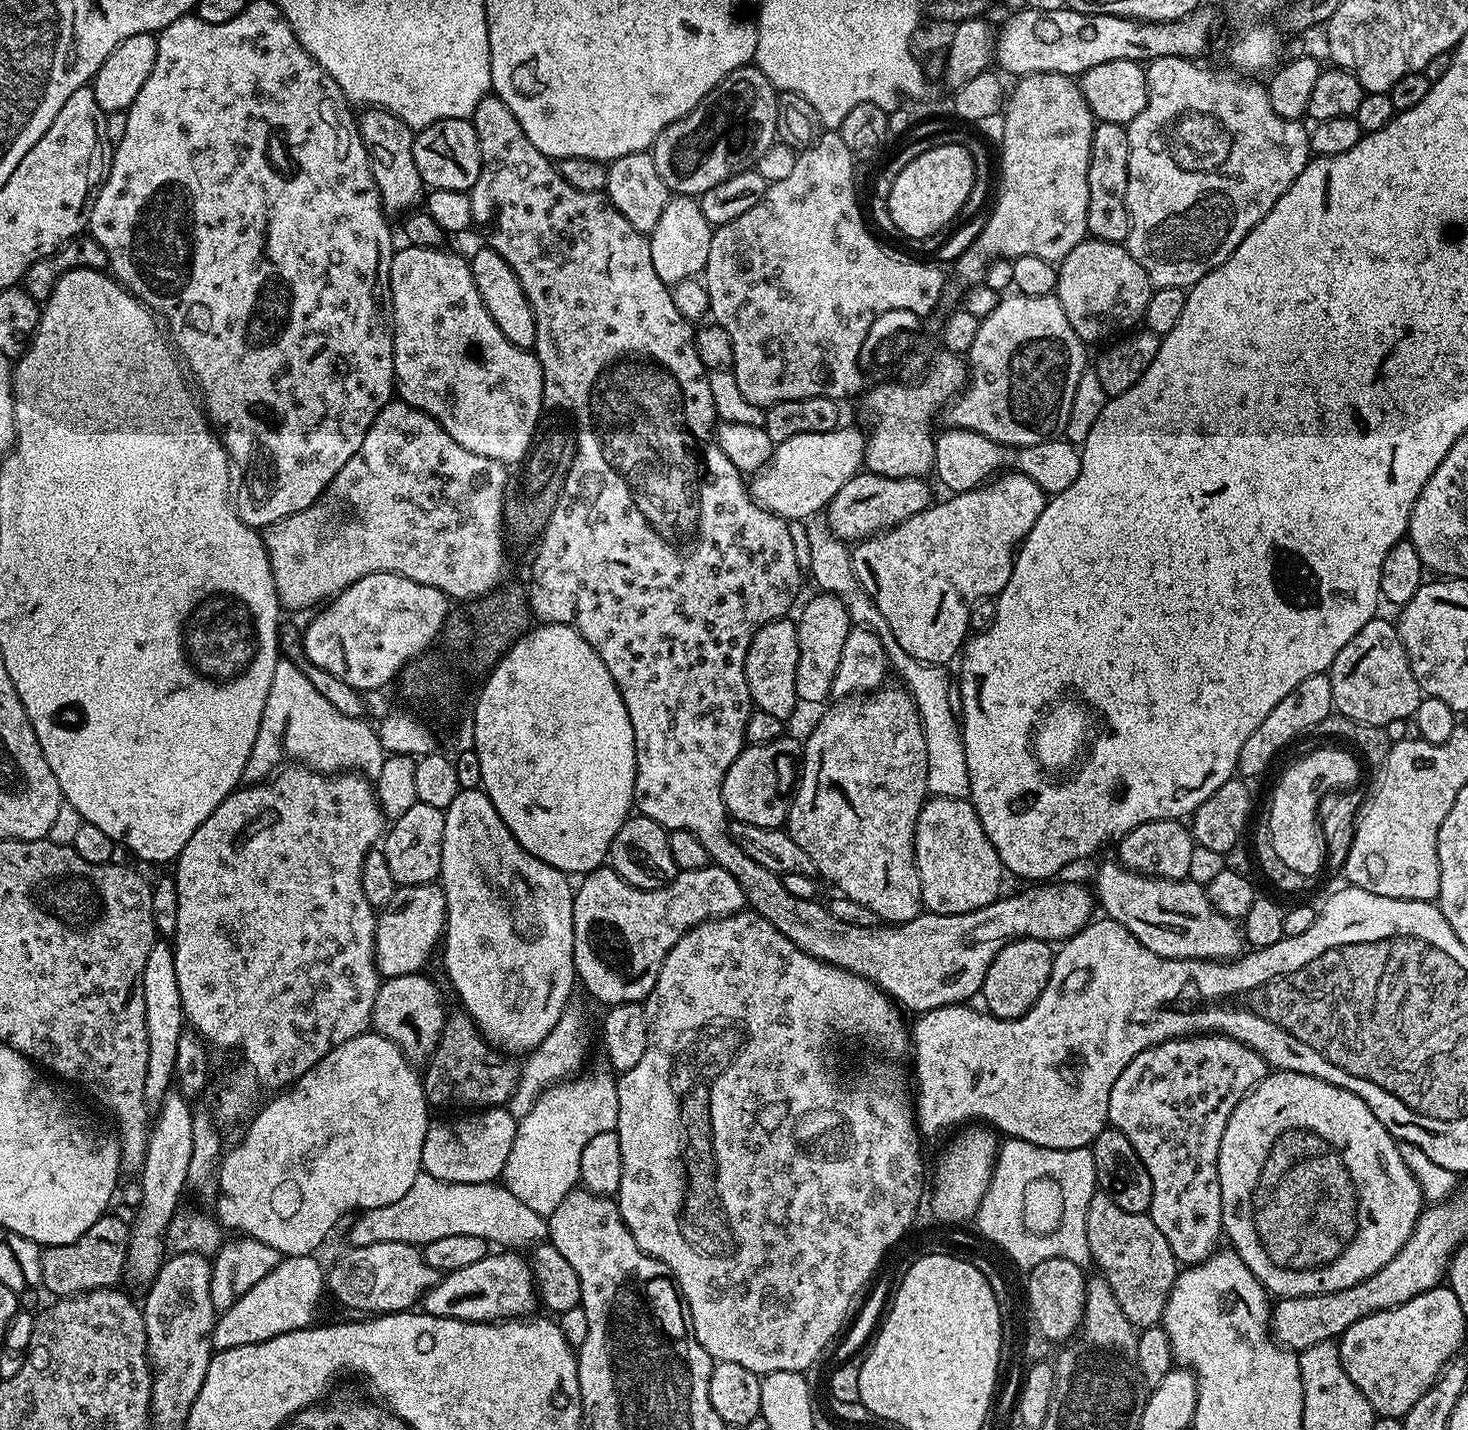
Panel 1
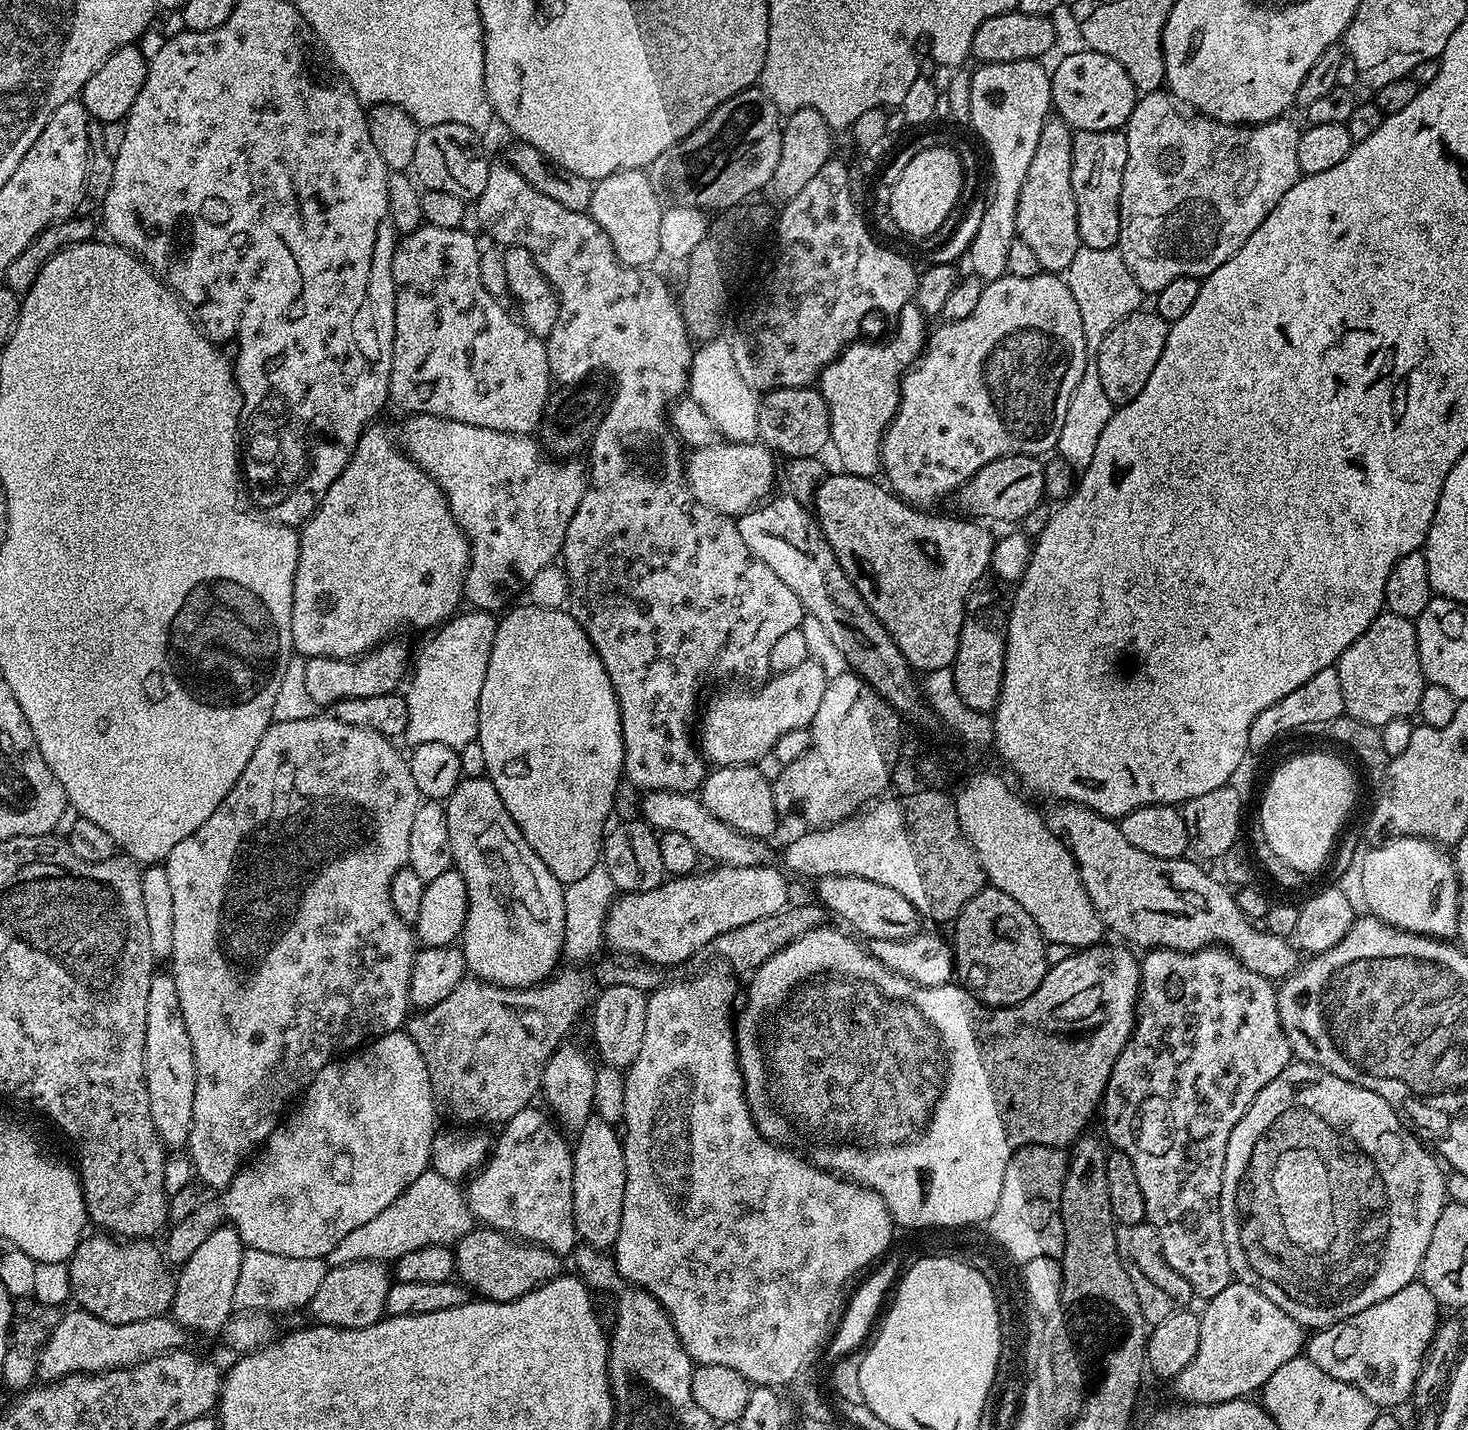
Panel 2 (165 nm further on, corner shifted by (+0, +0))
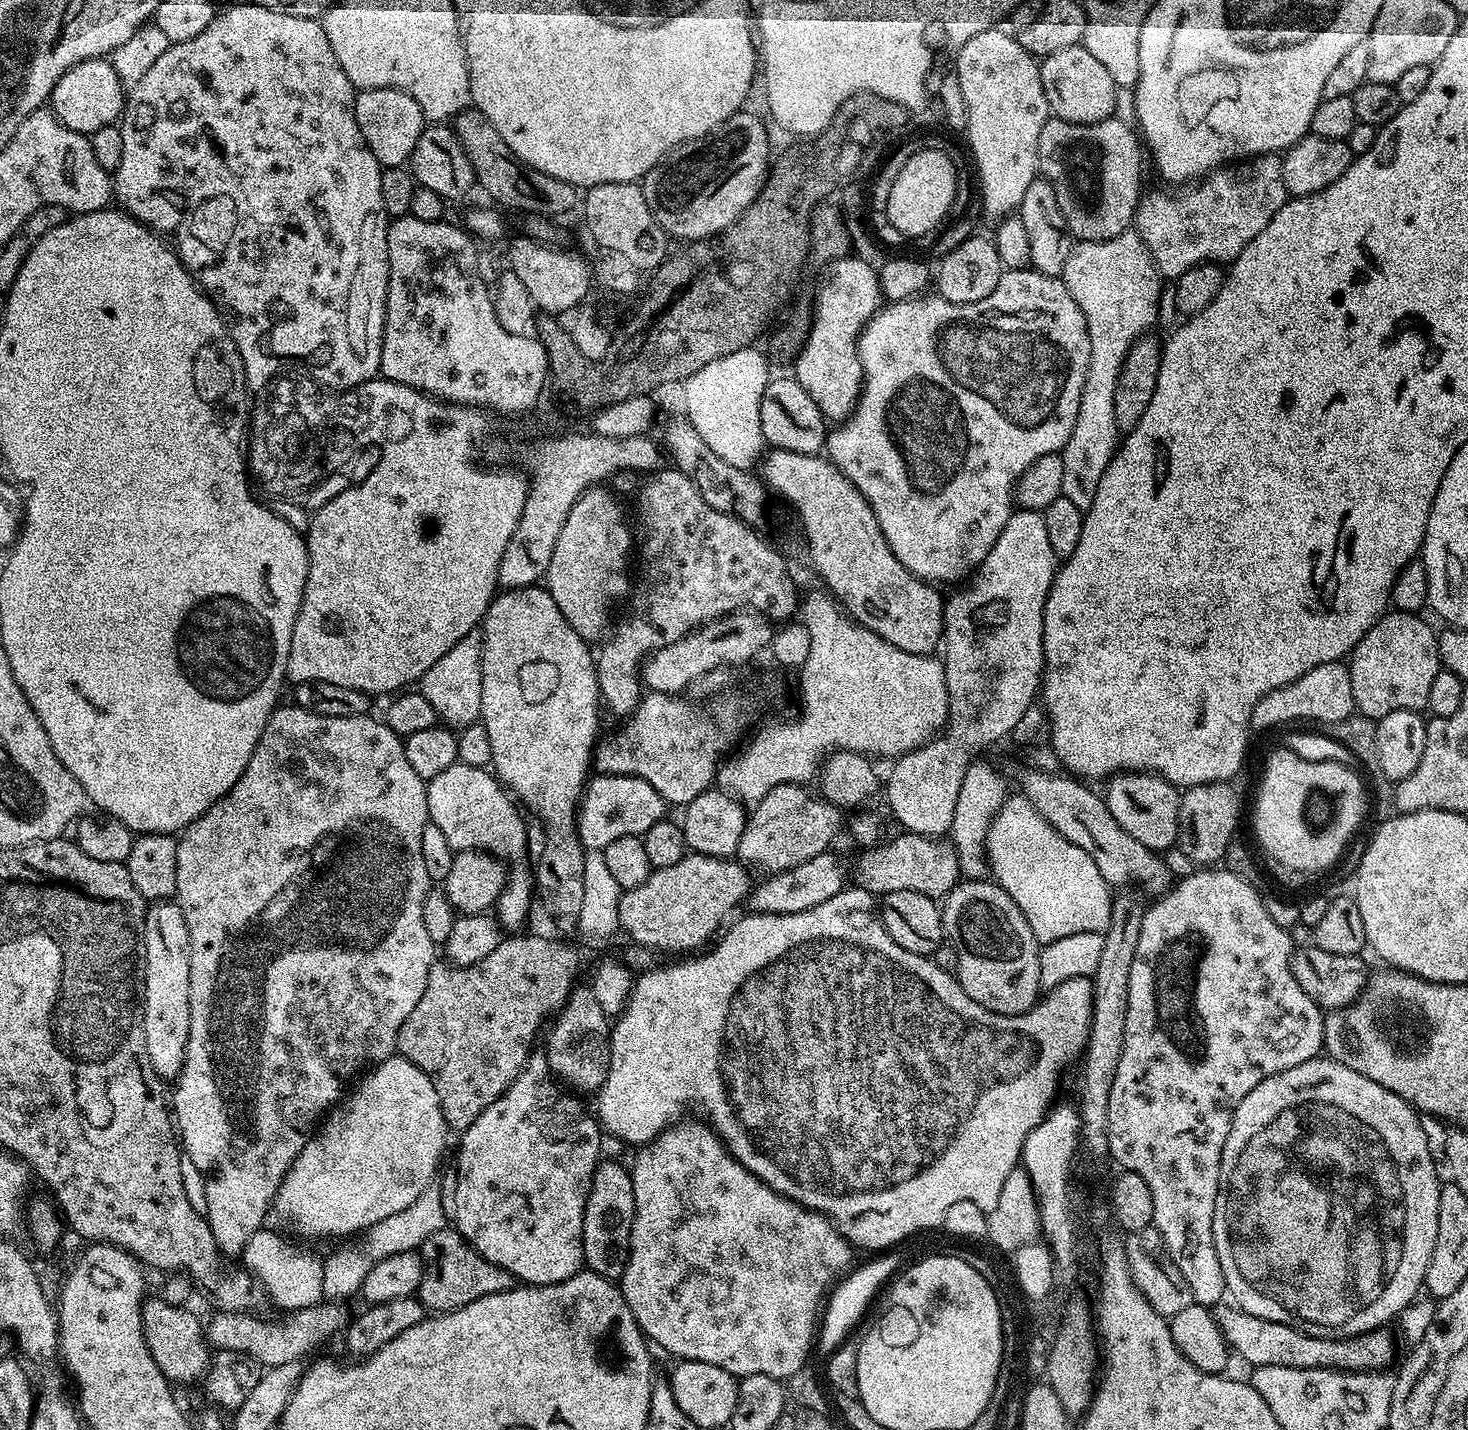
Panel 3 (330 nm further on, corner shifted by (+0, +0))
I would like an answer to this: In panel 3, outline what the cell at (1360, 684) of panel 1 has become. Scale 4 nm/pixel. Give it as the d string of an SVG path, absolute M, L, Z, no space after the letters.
M1389 610L1352 647L1347 666L1359 715L1378 721L1386 714L1394 714L1394 710L1420 712L1427 709L1430 685L1442 665L1437 629L1432 629L1424 618L1414 612Z

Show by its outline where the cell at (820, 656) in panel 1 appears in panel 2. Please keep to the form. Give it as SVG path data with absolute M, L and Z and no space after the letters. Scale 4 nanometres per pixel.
M808 659L794 670L777 672L763 681L755 689L753 696L744 696L732 688L721 696L716 696L708 705L703 705L702 715L698 720L698 747L707 763L712 766L730 764L755 765L789 730L808 728L814 714L818 714L818 705L822 703L822 694L826 694L829 682L816 660Z

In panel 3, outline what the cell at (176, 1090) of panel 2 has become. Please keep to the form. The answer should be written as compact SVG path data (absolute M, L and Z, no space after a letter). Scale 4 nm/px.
M174 902L153 903L144 919L142 1007L146 1030L146 1054L150 1054L150 1066L154 1066L161 1081L175 1081L184 1065L186 1042L190 1034L190 934L186 930L186 918Z

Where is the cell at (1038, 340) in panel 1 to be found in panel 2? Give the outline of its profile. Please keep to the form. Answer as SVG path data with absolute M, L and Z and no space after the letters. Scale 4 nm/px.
M1007 274L997 278L997 280L990 280L985 283L982 290L982 298L978 298L978 306L974 306L973 312L962 318L961 320L949 320L947 322L940 322L940 325L933 327L928 333L928 343L924 346L924 355L904 373L903 380L900 381L900 405L896 411L896 417L893 418L892 424L889 425L887 432L883 433L880 441L880 463L882 465L883 475L888 475L886 484L891 491L895 492L901 500L908 501L913 506L932 506L928 504L936 504L940 500L940 496L948 496L955 493L957 490L964 487L964 483L971 478L975 472L982 470L982 466L986 466L986 462L994 462L1003 456L1034 456L1039 457L1040 452L1052 452L1058 442L1058 434L1062 434L1062 422L1066 418L1066 406L1070 406L1070 394L1074 394L1074 386L1078 386L1078 382L1082 378L1082 374L1086 370L1086 366L1090 363L1090 350L1088 354L1088 340L1086 337L1086 329L1082 322L1082 314L1078 310L1078 302L1074 302L1074 294L1070 294L1067 283L1059 275L1056 274L1041 274L1038 276L1031 276L1030 278L1018 278L1017 276L1009 276Z

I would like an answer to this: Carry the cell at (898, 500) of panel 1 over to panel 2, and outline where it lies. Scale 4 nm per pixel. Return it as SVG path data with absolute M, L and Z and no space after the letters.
M1003 456L994 462L986 462L959 489L960 504L972 518L988 520L1014 520L1021 522L1030 510L1045 503L1044 493L1045 461L1034 456Z

